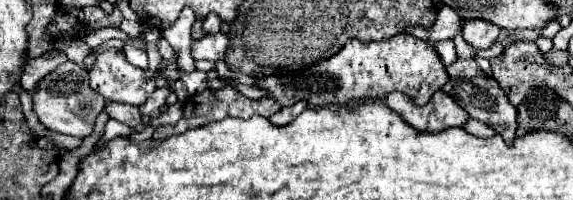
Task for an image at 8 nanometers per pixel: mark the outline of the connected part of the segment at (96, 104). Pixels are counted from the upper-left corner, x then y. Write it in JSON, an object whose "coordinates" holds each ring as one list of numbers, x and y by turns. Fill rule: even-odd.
{"coordinates":[[71,61,61,63,55,71,43,77,43,81,39,81,37,85,37,91,33,93,33,111,47,129,81,139,91,135,95,117,103,111,103,107,105,99,89,87,87,71]]}

